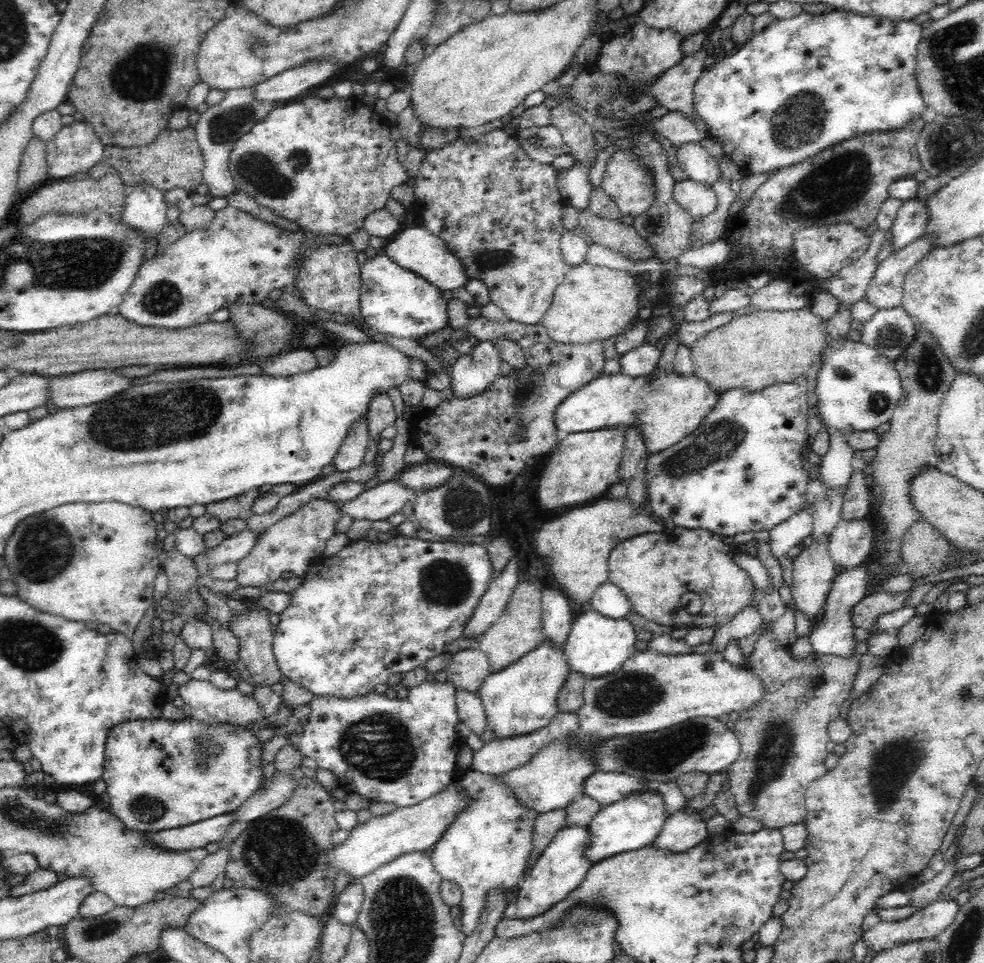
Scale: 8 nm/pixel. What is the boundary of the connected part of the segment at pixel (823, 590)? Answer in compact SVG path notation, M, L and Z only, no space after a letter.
M829 538L812 541L793 559L793 601L808 618L816 616L826 602L838 572L828 550Z

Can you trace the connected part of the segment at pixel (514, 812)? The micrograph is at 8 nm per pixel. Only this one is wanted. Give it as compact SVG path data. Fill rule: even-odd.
M467 770L454 781L471 797L452 826L448 826L444 836L432 846L430 858L443 881L455 882L461 888L462 926L459 928L467 937L480 922L486 894L492 888L503 888L509 894L508 904L518 896L520 884L531 868L528 858L534 848L533 831L540 814L520 805L512 789L496 775Z

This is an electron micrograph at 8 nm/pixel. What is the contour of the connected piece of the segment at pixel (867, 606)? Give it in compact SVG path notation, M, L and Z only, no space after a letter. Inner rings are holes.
M876 590L875 593L865 596L851 610L851 619L855 628L872 628L876 619L886 612L894 612L904 607L904 600L910 590L903 593L884 593Z

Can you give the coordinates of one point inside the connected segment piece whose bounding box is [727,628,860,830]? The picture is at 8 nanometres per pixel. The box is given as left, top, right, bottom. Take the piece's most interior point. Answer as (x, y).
(783, 738)

